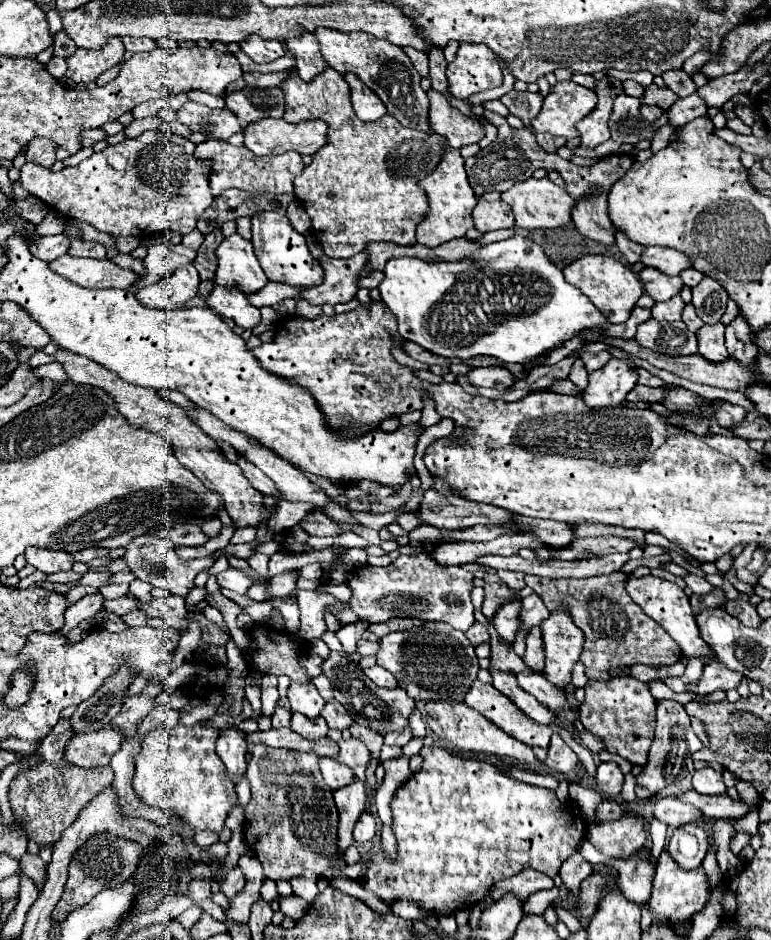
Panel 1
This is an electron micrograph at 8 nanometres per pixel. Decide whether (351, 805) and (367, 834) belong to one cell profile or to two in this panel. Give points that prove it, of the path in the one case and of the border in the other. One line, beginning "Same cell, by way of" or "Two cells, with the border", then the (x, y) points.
Two cells, with the border (354, 840), (353, 830), (355, 824), (361, 817), (361, 814), (369, 808)

